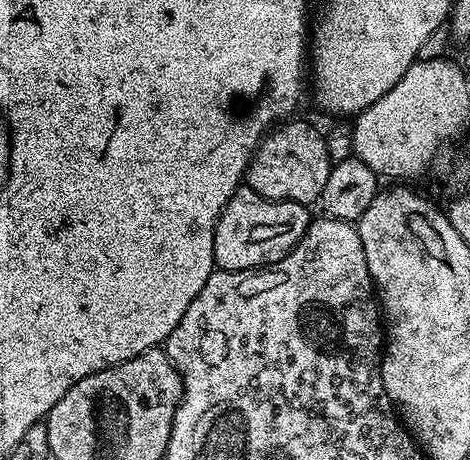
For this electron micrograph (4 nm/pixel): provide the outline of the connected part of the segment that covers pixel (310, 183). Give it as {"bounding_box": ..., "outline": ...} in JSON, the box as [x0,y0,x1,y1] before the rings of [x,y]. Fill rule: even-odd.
{"bounding_box":[244,120,332,203],"outline":[[[286,120],[275,125],[258,143],[250,158],[244,182],[265,198],[281,202],[317,203],[324,192],[324,184],[328,184],[328,172],[332,165],[330,146],[316,127],[294,121]]]}

